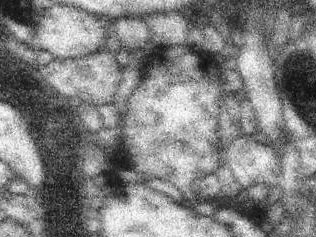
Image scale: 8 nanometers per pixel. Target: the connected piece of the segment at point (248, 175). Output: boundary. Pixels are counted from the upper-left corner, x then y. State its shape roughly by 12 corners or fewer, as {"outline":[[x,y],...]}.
{"outline":[[240,135],[223,147],[243,189],[278,185],[278,150]]}

